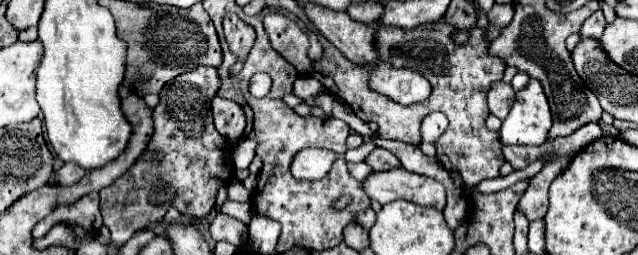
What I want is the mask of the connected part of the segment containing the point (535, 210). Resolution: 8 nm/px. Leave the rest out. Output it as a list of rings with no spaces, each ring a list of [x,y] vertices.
[[[560,157],[556,161],[550,161],[536,177],[530,179],[530,187],[522,195],[518,203],[518,211],[528,217],[528,221],[544,219],[546,209],[548,209],[548,187],[558,177],[558,173],[570,163],[572,157]]]

